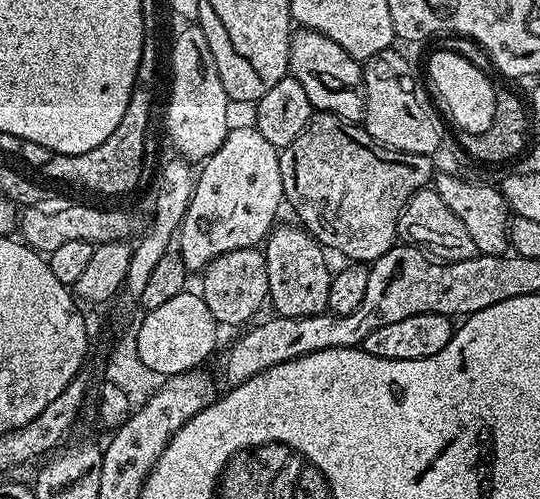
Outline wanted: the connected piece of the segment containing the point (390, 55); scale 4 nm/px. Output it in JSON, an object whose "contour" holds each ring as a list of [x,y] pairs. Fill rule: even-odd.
{"contour":[[[385,49],[365,62],[362,71],[362,89],[366,94],[365,131],[388,149],[434,155],[442,145],[443,118],[429,96],[418,94],[418,81],[409,63],[396,50]]]}

